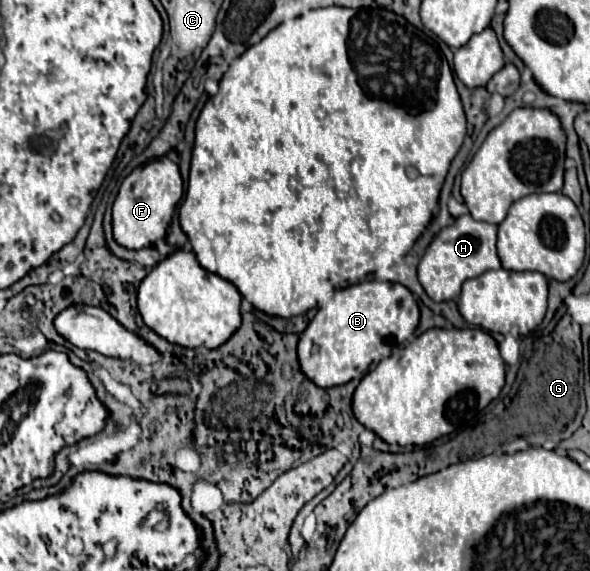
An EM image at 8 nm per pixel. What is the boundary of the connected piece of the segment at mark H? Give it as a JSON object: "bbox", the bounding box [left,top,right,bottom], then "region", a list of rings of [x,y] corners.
{"bbox":[418,214,500,302],"region":[[[470,214],[456,218],[452,226],[444,228],[426,248],[426,254],[418,264],[418,280],[424,286],[426,294],[434,302],[452,300],[460,294],[460,286],[464,280],[476,278],[488,270],[498,270],[500,258],[496,254],[496,232],[496,224],[478,222]]]}

